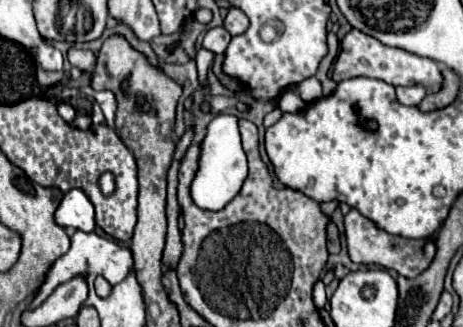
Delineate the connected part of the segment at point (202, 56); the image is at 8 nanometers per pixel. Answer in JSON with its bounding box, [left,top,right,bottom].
[195,49,213,85]

